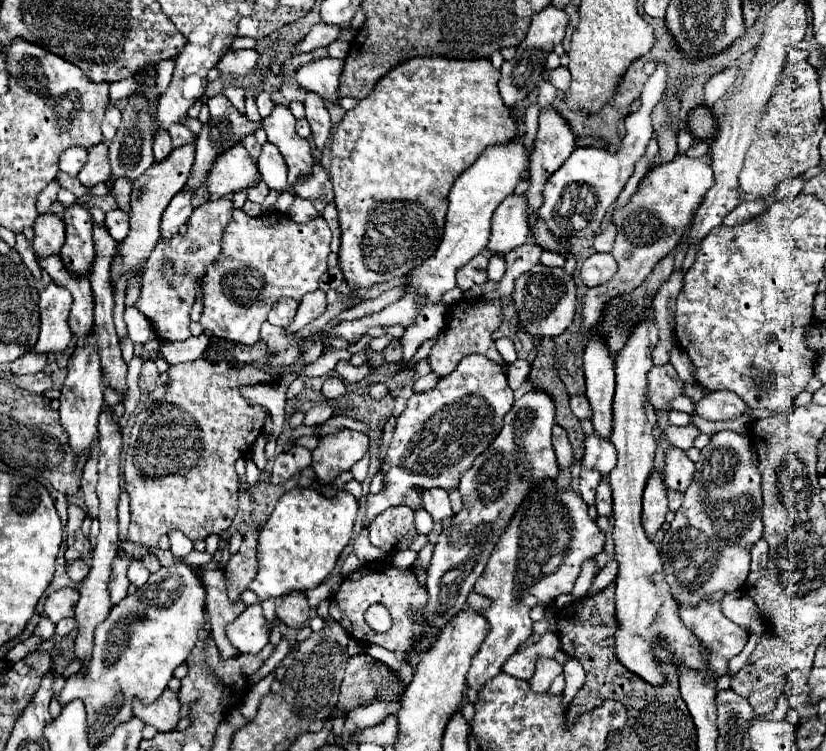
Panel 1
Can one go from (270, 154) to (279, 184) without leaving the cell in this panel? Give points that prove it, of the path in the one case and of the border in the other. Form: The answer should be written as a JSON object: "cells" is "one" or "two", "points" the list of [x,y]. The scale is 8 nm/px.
{"cells":"one","points":[[272,169]]}

